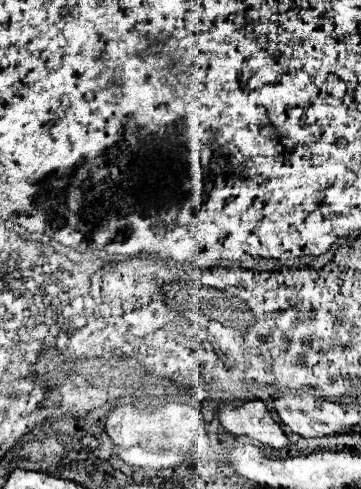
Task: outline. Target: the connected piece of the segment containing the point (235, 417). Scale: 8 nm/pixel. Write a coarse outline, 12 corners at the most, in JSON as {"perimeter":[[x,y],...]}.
{"perimeter":[[261,400],[235,408],[221,402],[217,414],[231,434],[283,448],[287,436]]}

